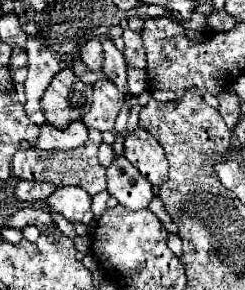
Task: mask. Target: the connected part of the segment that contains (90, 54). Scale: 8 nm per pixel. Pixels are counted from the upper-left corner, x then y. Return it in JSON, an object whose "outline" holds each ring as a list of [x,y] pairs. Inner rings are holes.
{"outline":[[[91,40],[81,46],[81,60],[87,64],[89,70],[101,70],[103,68],[103,46],[99,40]]]}

